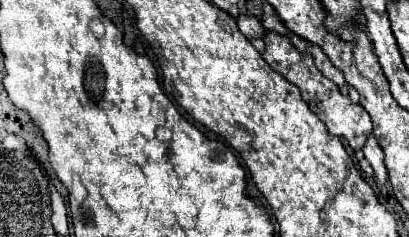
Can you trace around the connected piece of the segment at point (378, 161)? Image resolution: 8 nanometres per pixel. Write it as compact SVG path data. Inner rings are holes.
M374 136L368 138L368 142L364 144L362 152L364 152L364 158L370 162L370 166L374 168L376 178L382 180L382 184L388 184L388 170L386 170L386 164L384 164L384 152L378 146L378 142L376 142Z

